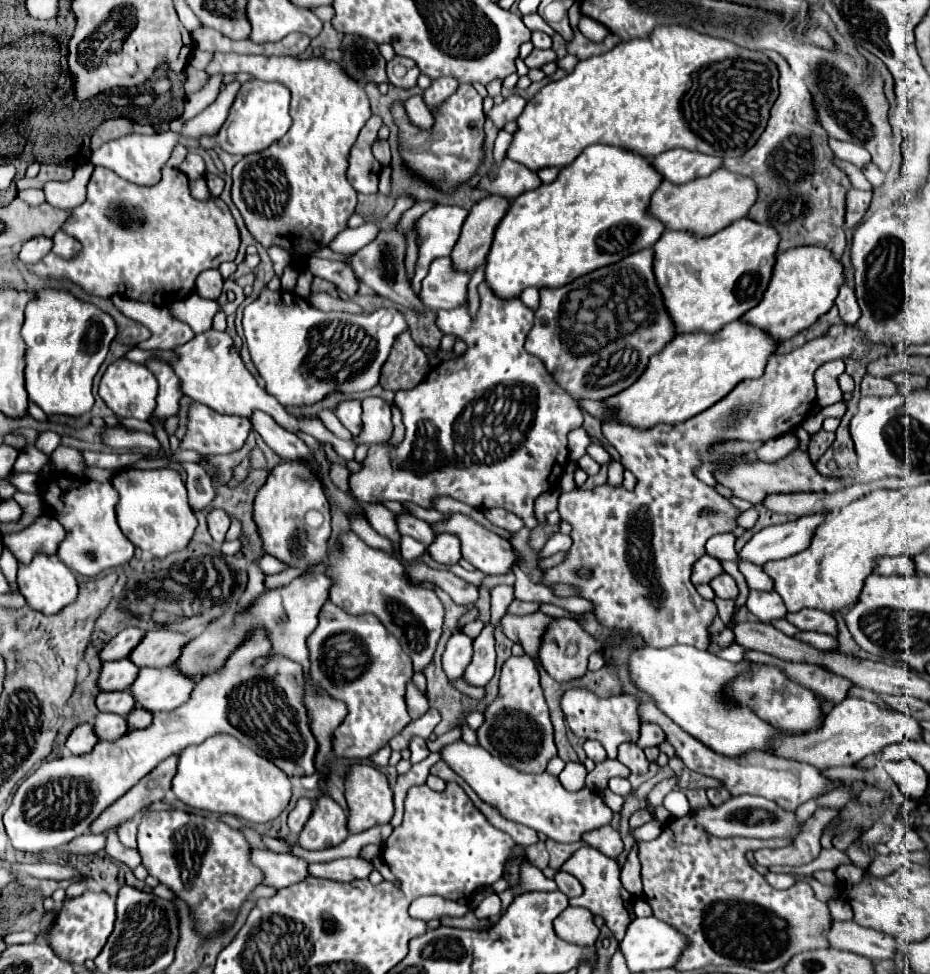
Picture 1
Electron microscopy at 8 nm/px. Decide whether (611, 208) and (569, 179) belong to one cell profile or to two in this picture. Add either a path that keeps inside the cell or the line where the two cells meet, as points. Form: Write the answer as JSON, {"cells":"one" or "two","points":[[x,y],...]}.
{"cells":"one","points":[[599,212]]}

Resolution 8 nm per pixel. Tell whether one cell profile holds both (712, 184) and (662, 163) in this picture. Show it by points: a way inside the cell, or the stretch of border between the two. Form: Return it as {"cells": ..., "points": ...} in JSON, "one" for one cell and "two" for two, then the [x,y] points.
{"cells":"two","points":[[664,180],[670,181],[675,185],[682,185],[689,181],[706,177],[713,173],[713,171],[722,168]]}

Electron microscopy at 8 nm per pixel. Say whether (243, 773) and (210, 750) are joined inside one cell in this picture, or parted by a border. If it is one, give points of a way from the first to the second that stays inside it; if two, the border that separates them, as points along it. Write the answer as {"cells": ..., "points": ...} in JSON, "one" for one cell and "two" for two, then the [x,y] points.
{"cells":"one","points":[[223,766]]}

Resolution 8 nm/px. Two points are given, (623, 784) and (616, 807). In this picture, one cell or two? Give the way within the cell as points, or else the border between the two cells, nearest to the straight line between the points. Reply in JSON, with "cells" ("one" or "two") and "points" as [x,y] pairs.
{"cells":"two","points":[[608,787],[611,791],[613,791],[613,793],[616,793],[617,795],[620,795],[621,797],[625,798]]}

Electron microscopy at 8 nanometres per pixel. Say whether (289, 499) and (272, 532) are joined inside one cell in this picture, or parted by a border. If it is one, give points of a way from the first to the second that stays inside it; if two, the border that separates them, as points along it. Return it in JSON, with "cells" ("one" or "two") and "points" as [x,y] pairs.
{"cells":"one","points":[[280,525]]}

